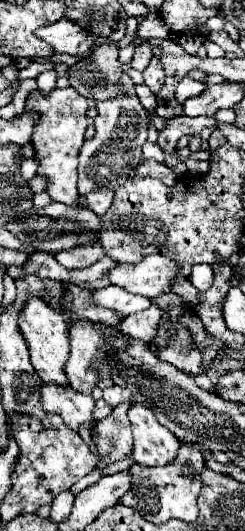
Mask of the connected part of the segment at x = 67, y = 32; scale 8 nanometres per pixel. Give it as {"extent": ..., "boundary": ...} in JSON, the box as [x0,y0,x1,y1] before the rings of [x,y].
{"extent":[36,20,96,56],"boundary":[[[58,20],[56,24],[44,26],[36,30],[36,36],[44,42],[48,42],[56,54],[72,54],[72,56],[84,56],[84,52],[94,44],[96,38],[88,36],[86,32],[80,32],[76,24],[70,20]]]}

